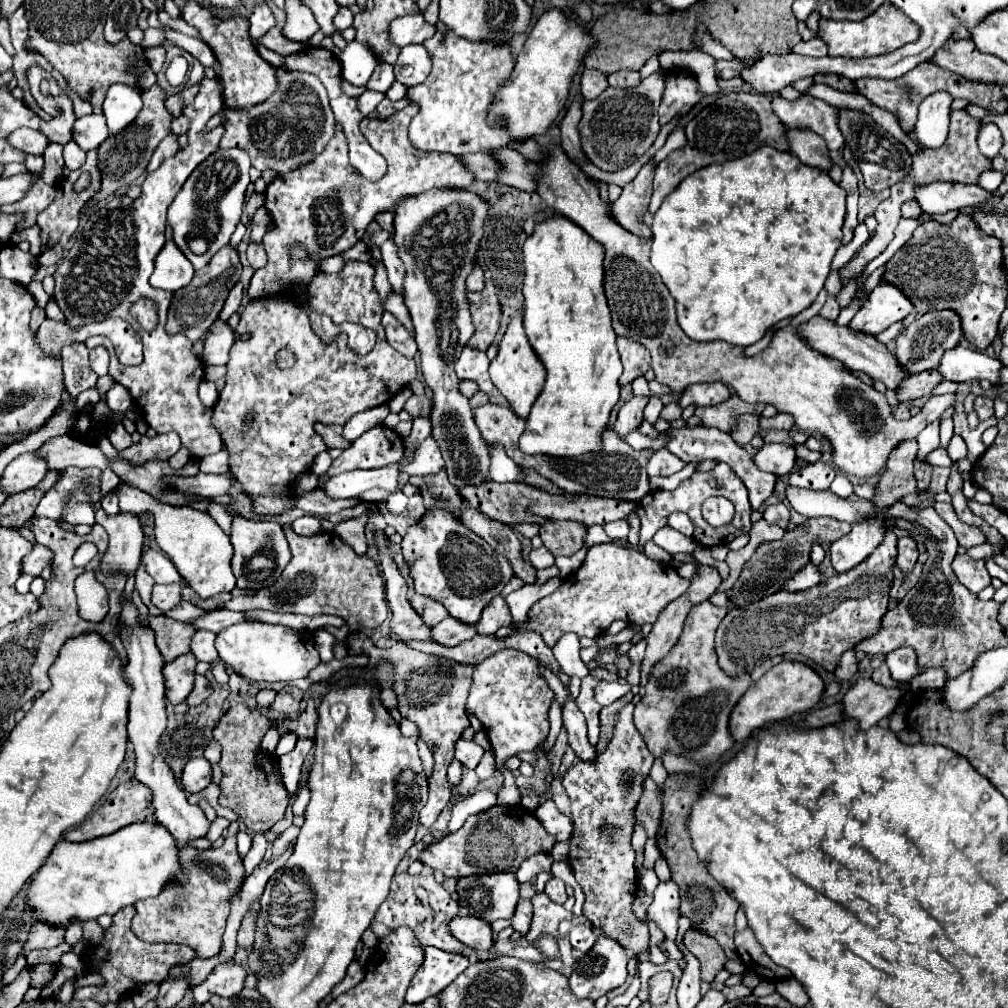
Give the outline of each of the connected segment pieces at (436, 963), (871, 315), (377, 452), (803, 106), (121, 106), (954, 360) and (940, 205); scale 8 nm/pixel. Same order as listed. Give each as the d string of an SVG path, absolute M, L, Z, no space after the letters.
M424 948L424 964L416 972L410 988L406 992L408 1004L424 1002L426 998L438 994L446 988L462 970L468 966L466 956L458 956L454 952L442 952L440 948Z
M878 284L868 302L860 308L860 312L850 322L850 328L868 332L872 336L886 330L890 324L904 320L912 312L912 304L904 292L900 292L894 284Z
M378 426L370 432L364 432L358 440L352 442L348 450L332 460L328 476L350 472L350 470L376 470L400 460L400 436L386 428Z
M802 94L798 100L790 102L782 96L772 100L774 114L782 120L788 128L808 128L820 134L826 140L830 152L838 152L844 146L844 136L838 128L840 108L814 98L810 94Z
M126 84L110 86L104 100L104 116L110 122L110 134L118 134L126 130L142 108L140 92Z
M964 346L948 350L938 370L946 380L962 382L962 378L986 378L994 384L994 388L1000 386L1000 360Z
M936 182L916 190L916 200L926 214L946 214L950 210L964 210L992 200L992 192L980 186Z

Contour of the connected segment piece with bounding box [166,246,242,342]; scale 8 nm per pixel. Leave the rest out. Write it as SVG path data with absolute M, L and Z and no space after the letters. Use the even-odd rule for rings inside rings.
M234 246L222 248L210 260L210 264L206 268L202 268L194 274L192 282L186 288L180 288L174 292L174 300L168 310L166 330L170 334L184 334L192 342L200 340L204 336L204 332L212 326L212 322L218 318L218 314L224 306L224 300L226 300L230 288L234 288L234 284L240 280L240 274L242 274L242 264L240 264L238 250Z

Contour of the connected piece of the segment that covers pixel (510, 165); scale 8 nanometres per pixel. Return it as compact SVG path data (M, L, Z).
M500 148L496 152L492 152L496 156L496 160L502 162L502 174L498 176L498 182L502 184L510 184L518 190L526 190L526 192L534 192L536 188L536 164L528 162L526 166L526 158L522 154L518 154L512 148Z

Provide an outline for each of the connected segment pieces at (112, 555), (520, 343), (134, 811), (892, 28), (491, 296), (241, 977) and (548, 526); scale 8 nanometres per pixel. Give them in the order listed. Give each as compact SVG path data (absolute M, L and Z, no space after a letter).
M104 510L96 512L96 522L102 524L110 536L110 546L108 552L102 558L102 572L110 574L110 572L124 572L126 576L134 574L138 564L140 564L140 554L142 554L142 540L144 540L144 532L140 526L140 520L134 512L118 512L116 516L108 516Z
M516 314L508 324L508 330L506 330L502 342L498 344L496 358L490 362L490 378L492 378L494 386L502 392L502 396L508 398L514 414L520 418L526 418L544 386L544 376L546 376L546 368L536 358L536 352L528 344L528 338L526 338L526 332L522 326L522 314Z
M130 780L126 784L120 784L108 796L104 806L100 806L96 812L92 812L92 816L88 816L76 830L68 832L64 838L70 840L70 842L86 842L86 840L92 840L92 838L108 836L108 834L112 834L112 832L128 826L128 824L152 818L152 812L154 812L154 806L152 806L152 792L150 792L150 788L146 788L146 784L142 784L138 780Z
M884 2L874 14L860 22L850 20L820 20L818 36L828 44L830 56L846 56L846 58L866 58L866 56L880 56L894 52L896 48L918 40L920 28L914 24L904 12L898 12L894 4Z
M486 282L486 288L482 292L478 292L478 294L468 292L468 300L470 300L472 322L476 326L476 332L468 340L468 346L486 352L488 346L494 342L494 336L500 326L498 320L502 318L498 290L492 282Z
M218 964L214 972L198 986L194 986L194 998L198 1004L210 1000L210 996L234 998L244 990L246 970L240 964Z
M542 520L540 538L554 556L572 556L584 546L586 526L574 520Z

